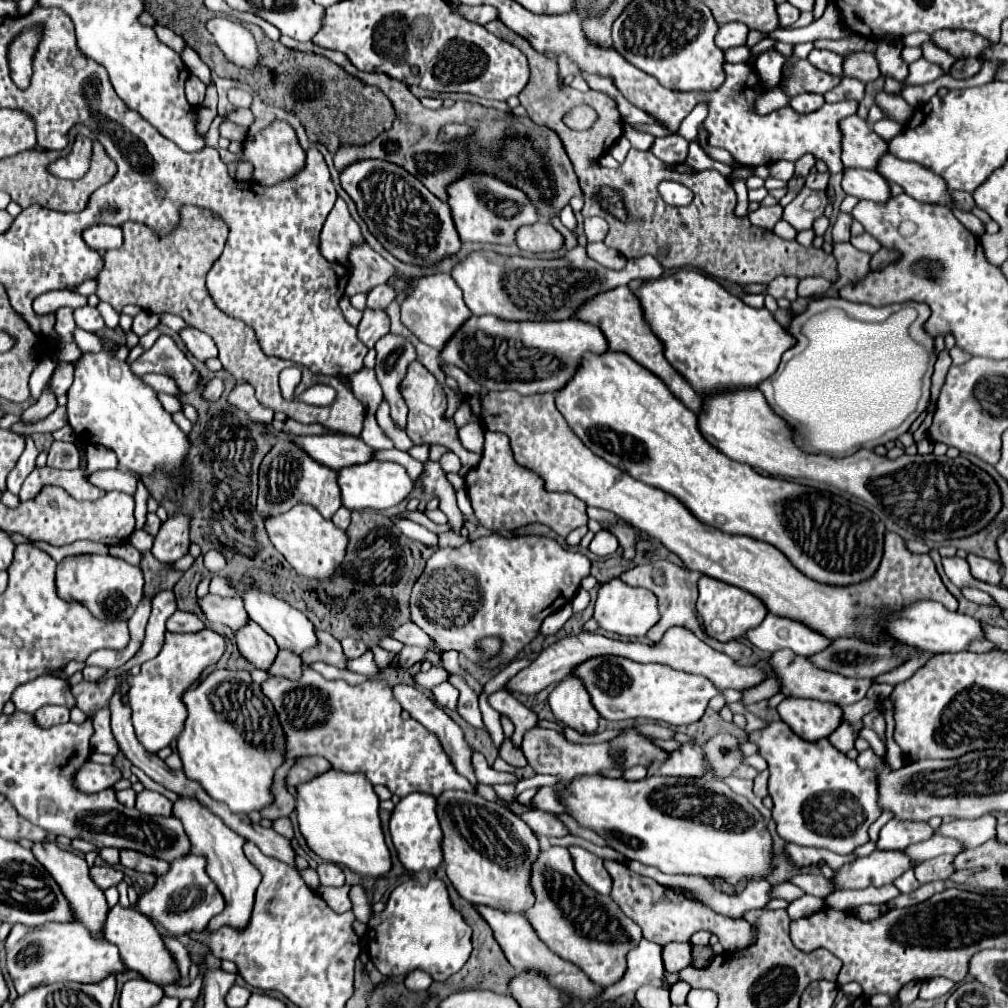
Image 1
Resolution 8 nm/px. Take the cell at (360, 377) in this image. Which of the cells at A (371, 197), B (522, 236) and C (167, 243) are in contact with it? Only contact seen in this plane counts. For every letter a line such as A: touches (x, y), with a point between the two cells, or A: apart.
A: apart
B: apart
C: touches (358, 399)

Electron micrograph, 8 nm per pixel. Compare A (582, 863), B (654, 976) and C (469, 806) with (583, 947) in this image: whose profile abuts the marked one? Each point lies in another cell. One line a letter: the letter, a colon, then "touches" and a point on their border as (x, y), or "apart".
A: touches (580, 876)
B: touches (626, 965)
C: touches (529, 882)

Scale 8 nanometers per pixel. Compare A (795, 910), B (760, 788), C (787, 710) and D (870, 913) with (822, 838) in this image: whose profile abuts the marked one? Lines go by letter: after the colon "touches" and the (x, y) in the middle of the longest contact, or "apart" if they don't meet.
A: apart
B: touches (767, 783)
C: touches (801, 737)
D: apart

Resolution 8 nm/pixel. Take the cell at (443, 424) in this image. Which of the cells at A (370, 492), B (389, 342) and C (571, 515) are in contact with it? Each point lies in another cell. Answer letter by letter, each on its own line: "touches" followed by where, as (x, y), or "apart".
A: apart
B: touches (402, 396)
C: touches (478, 462)

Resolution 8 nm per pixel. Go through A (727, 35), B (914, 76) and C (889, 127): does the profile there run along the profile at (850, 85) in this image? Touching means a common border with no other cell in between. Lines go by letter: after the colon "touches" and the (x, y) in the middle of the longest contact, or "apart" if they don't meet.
A: apart
B: apart
C: apart

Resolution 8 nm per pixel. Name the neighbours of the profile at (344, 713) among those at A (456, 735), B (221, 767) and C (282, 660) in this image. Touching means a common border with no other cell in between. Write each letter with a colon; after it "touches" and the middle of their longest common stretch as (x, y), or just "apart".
A: touches (444, 751)
B: touches (277, 718)
C: touches (287, 677)

